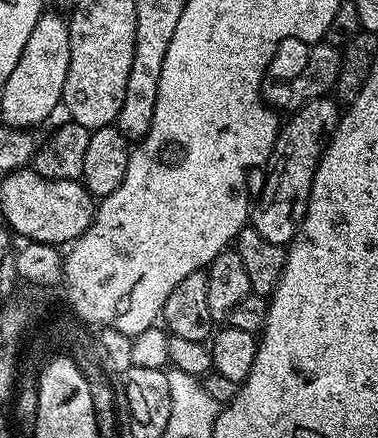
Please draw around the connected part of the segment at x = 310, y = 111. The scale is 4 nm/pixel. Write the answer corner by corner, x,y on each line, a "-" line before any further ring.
316,96
295,109
291,115
289,120
283,121
280,133
276,136
274,150
263,173
264,185
260,188
260,197
257,200
255,197
254,207
250,212
251,227
256,228
258,234
266,238
266,242
285,246
292,243
294,234
304,220
316,167
324,147
328,145
329,134
338,126
342,108
335,99

